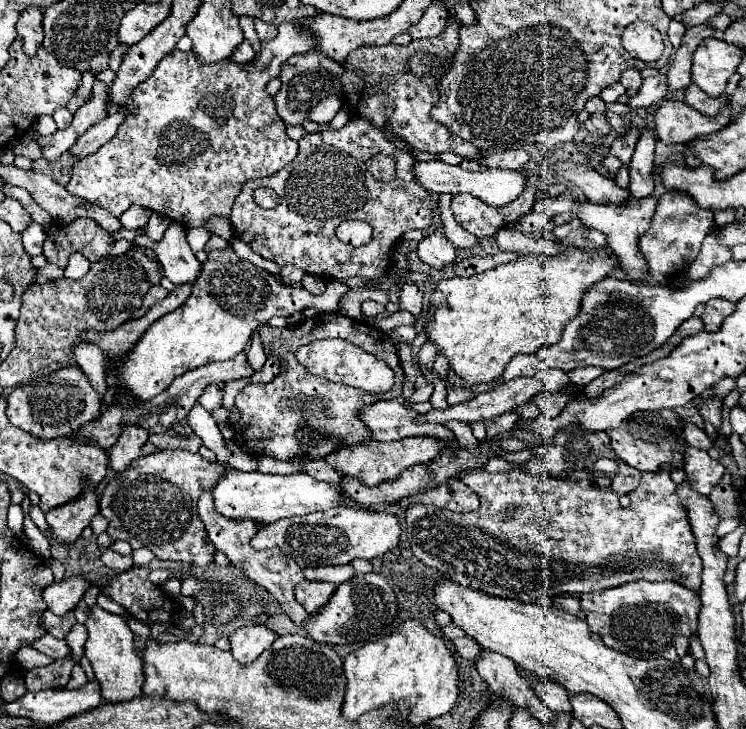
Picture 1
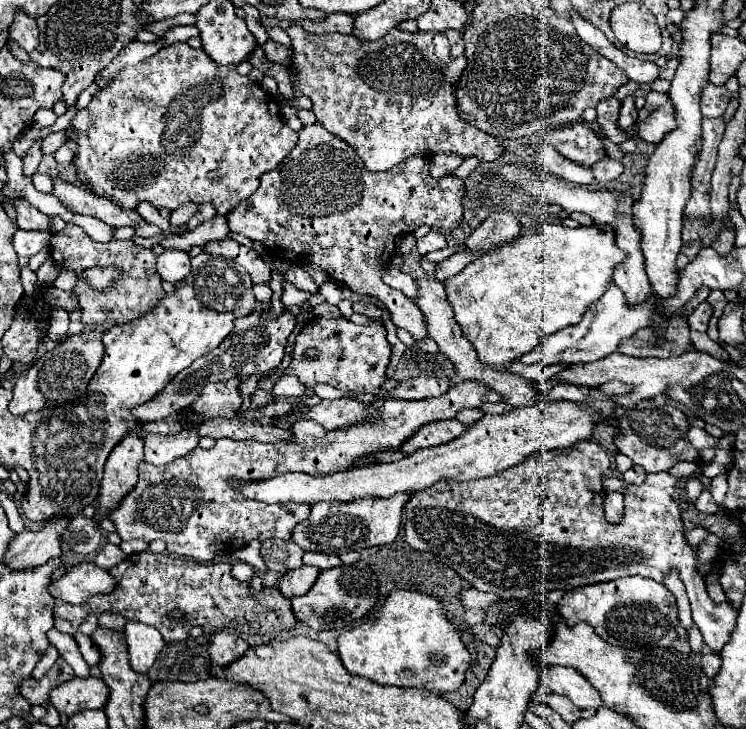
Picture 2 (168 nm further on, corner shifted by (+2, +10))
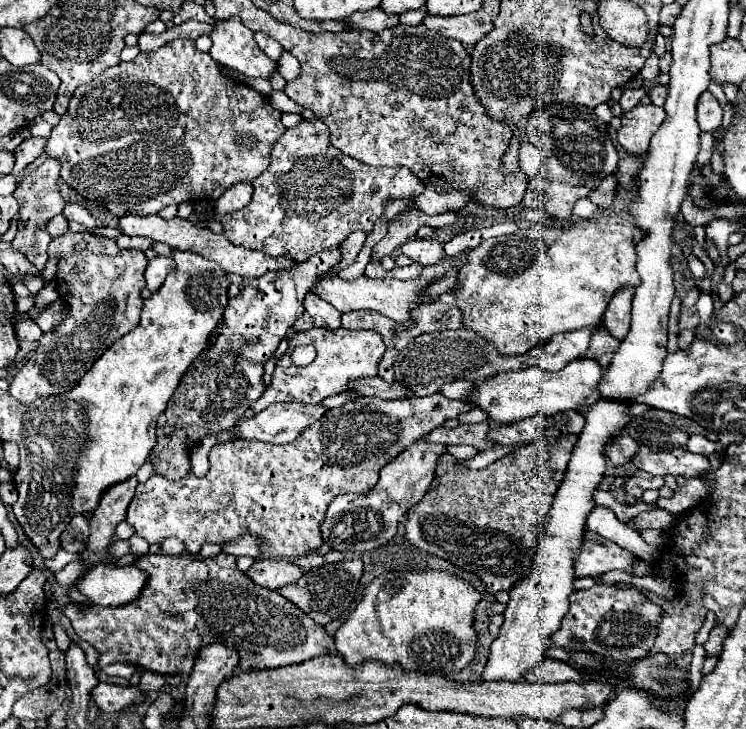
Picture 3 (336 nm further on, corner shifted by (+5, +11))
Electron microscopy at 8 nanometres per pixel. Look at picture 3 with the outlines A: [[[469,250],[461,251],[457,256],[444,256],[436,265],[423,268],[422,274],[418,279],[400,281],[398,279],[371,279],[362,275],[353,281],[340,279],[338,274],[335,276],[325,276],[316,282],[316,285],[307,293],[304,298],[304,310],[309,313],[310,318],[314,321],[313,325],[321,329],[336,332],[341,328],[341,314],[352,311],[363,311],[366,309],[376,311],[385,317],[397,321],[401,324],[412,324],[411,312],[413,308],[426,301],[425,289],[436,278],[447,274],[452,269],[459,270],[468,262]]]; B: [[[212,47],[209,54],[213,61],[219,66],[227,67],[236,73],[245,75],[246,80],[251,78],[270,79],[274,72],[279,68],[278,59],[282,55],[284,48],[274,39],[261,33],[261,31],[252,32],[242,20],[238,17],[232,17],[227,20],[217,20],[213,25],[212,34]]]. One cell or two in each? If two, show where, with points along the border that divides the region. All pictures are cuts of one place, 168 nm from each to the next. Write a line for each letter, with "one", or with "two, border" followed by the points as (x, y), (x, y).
A: two, border (309, 292), (318, 294), (341, 313)
B: two, border (254, 32), (253, 36), (257, 46), (276, 62)

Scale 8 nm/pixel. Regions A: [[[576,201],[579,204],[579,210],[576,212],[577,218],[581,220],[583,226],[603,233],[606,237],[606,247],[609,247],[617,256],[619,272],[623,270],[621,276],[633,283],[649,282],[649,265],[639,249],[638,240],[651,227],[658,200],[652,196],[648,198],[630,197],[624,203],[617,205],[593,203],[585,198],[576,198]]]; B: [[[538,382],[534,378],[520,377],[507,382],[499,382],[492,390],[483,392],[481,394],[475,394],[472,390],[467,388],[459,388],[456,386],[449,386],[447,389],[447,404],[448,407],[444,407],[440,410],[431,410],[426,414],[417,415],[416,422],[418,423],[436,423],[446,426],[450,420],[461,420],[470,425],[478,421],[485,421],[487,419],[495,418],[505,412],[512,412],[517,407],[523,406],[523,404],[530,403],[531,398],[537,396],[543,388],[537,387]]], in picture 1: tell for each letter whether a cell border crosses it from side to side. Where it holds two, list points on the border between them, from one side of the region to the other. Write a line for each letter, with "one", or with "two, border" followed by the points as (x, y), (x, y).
A: one
B: two, border (476, 394), (464, 401), (448, 406)

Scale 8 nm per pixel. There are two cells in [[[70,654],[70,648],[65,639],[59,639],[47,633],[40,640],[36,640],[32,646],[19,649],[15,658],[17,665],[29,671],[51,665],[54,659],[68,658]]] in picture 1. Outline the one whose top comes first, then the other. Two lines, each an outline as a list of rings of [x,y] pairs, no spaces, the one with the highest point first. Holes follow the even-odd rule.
[[[48,633],[40,640],[36,640],[32,647],[53,659],[65,659],[71,654],[65,639],[59,639]]]
[[[24,646],[17,651],[15,655],[17,665],[20,665],[25,671],[33,670],[37,667],[46,667],[54,662],[54,659],[39,650],[35,650],[32,646]]]

